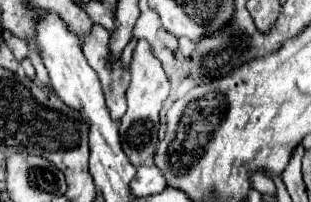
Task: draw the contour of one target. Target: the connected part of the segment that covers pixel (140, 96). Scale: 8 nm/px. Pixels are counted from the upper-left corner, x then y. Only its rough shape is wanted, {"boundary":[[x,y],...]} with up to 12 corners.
{"boundary":[[146,40],[130,64],[122,148],[152,160],[170,82]]}

